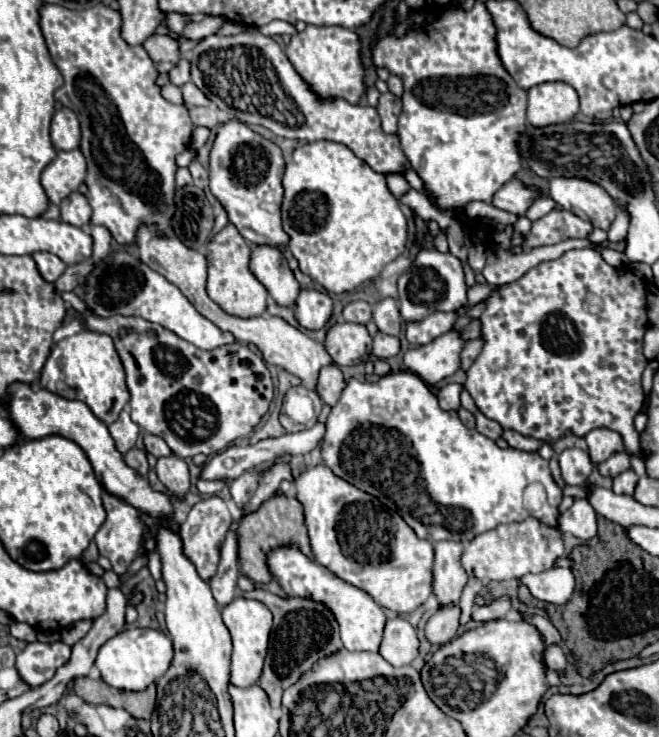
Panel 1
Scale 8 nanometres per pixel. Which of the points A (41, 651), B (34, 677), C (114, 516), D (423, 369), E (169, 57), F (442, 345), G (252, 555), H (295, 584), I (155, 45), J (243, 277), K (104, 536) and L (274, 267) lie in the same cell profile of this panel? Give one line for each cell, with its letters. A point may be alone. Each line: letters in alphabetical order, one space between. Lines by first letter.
A B
C K
D F
E I
G
H
J
L

